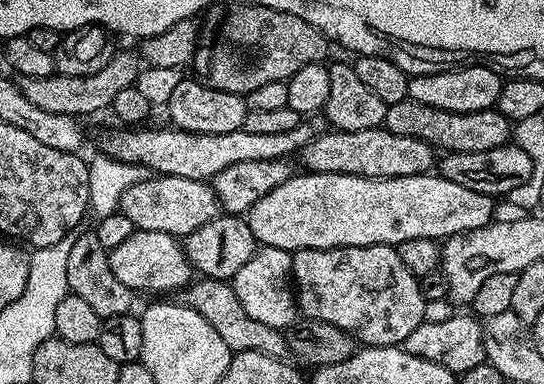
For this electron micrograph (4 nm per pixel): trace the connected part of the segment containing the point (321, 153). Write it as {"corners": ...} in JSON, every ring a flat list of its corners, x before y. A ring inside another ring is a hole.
{"corners":[[385,126,359,131,328,129,308,145,304,145,300,158,307,172,319,175,355,175,369,179,391,179,409,175,427,174,435,166,436,151,416,137,400,137,386,130]]}

